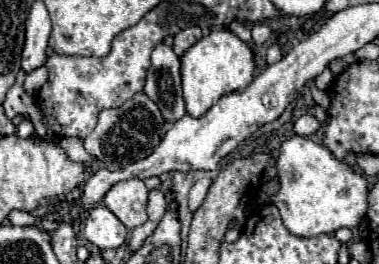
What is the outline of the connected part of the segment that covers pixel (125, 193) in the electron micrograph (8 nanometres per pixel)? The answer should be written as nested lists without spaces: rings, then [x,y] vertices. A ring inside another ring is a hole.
[[[136,178],[114,184],[104,196],[104,206],[128,230],[134,230],[148,220],[146,204],[148,204],[148,188],[144,186],[142,180],[136,180]]]

